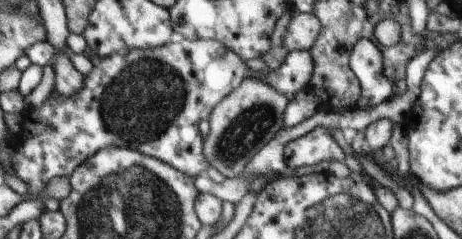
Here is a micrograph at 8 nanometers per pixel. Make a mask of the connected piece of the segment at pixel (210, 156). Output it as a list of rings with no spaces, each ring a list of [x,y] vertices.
[[[248,75],[210,112],[210,132],[204,137],[202,145],[206,162],[226,179],[241,175],[248,162],[276,136],[278,130],[284,128],[282,114],[288,104],[287,96],[276,92],[270,84]]]

